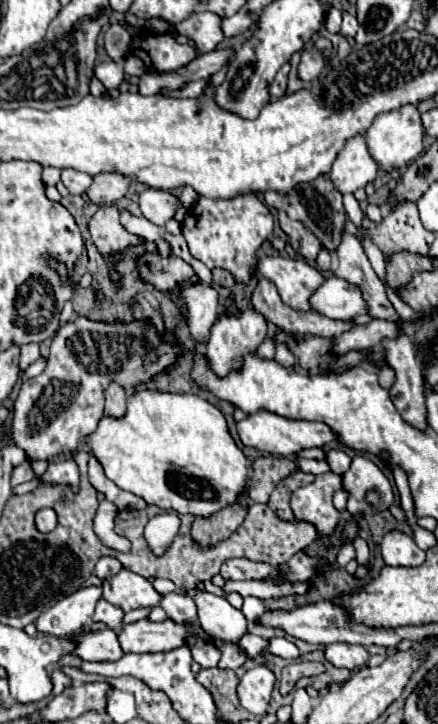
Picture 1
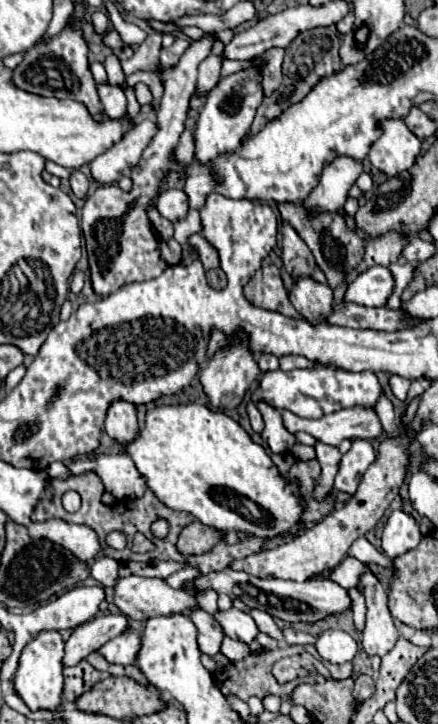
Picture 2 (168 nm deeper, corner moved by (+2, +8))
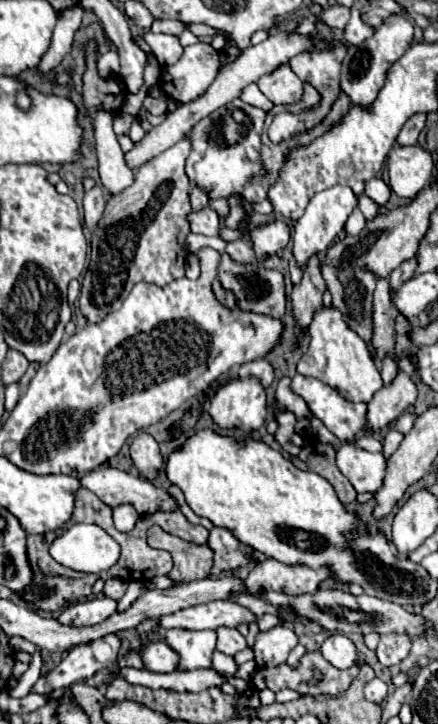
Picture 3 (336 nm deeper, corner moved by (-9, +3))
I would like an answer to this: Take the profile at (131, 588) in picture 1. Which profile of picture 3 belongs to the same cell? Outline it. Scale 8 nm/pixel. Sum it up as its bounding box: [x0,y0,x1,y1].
[160,600,258,630]

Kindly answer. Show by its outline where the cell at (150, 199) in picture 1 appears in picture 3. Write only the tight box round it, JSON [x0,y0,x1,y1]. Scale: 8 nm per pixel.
[188,208,220,236]

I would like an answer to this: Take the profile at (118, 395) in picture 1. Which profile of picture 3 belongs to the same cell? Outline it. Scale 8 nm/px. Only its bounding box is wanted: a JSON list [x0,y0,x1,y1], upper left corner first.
[130,434,164,480]

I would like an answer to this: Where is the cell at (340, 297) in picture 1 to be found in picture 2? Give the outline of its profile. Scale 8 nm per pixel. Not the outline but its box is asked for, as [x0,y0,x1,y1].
[343,265,393,307]

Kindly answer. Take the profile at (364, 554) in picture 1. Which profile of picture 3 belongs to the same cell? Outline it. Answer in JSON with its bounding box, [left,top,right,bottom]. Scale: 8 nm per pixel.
[376,634,410,666]

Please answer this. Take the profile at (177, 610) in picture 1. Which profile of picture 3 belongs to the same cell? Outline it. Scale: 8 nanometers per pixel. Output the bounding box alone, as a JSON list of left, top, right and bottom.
[216,628,246,656]

